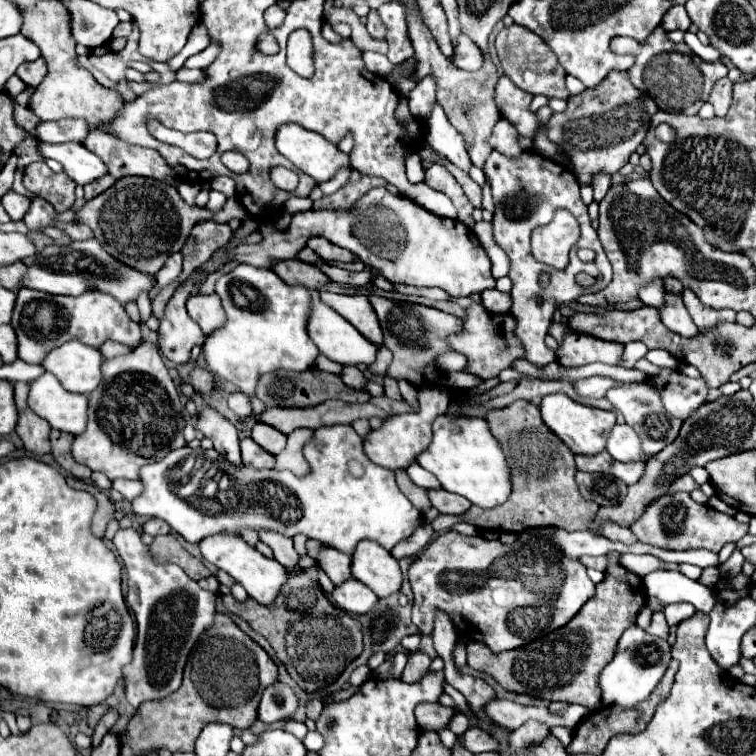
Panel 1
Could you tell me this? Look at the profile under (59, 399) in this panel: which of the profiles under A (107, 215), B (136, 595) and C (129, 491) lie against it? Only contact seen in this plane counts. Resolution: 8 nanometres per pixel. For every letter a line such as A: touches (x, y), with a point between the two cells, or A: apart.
A: apart
B: apart
C: apart

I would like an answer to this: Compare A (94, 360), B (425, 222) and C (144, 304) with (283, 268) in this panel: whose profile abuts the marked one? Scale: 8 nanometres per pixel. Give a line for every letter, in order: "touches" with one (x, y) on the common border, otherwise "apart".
A: apart
B: touches (283, 260)
C: apart

